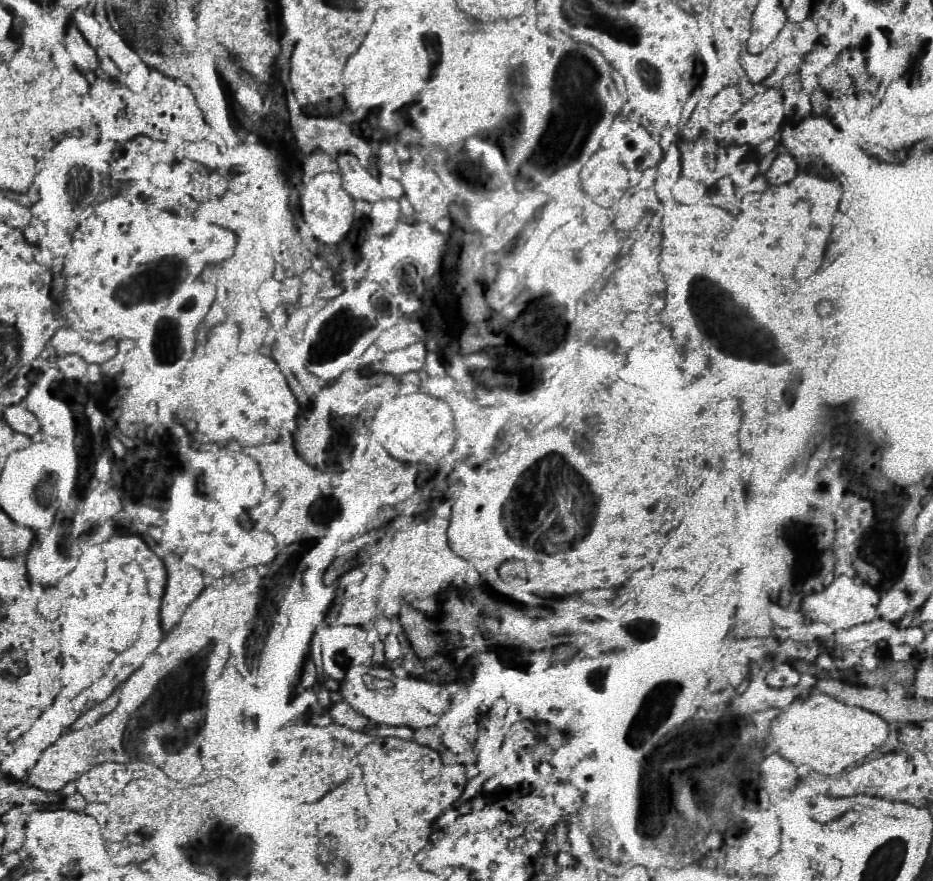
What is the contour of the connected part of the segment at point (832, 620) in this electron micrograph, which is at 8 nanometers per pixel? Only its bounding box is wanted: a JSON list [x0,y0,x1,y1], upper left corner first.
[802,575,880,631]

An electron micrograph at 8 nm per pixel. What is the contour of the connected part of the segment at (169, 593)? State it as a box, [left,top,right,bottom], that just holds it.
[160,555,204,629]

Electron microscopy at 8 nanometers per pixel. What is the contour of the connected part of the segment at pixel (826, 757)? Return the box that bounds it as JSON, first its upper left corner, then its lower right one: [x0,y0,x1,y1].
[770,687,888,775]

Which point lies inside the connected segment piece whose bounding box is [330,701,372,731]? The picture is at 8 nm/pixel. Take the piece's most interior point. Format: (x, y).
(342, 712)

